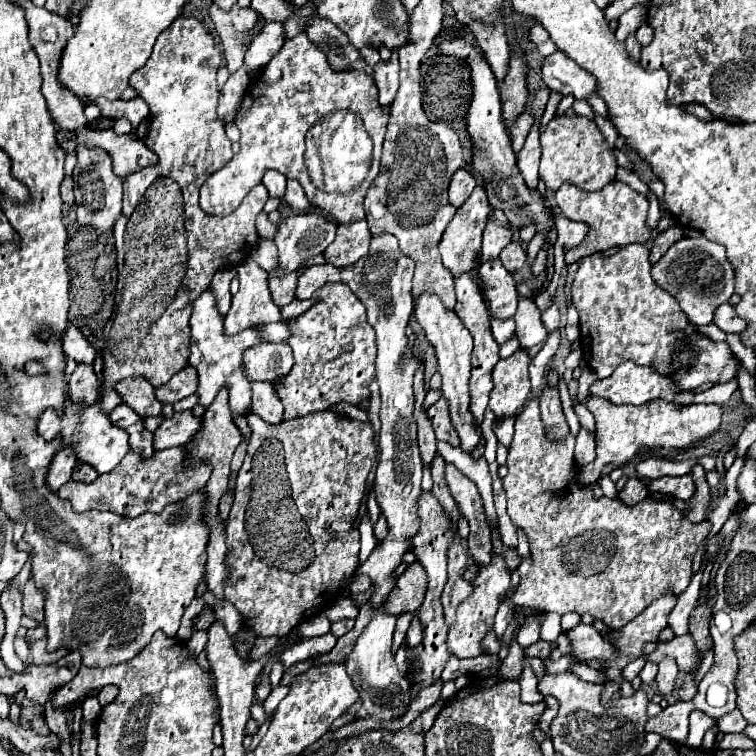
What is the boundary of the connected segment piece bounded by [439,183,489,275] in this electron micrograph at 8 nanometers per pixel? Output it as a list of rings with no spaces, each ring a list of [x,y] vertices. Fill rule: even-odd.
[[[481,183],[479,187],[473,189],[471,197],[457,209],[455,217],[447,225],[447,231],[443,233],[441,245],[439,245],[443,265],[453,275],[459,275],[459,271],[469,271],[471,263],[475,263],[475,251],[479,251],[479,243],[481,243],[481,235],[483,235],[487,219],[489,219],[489,201],[487,201],[487,193],[485,193],[483,183]]]

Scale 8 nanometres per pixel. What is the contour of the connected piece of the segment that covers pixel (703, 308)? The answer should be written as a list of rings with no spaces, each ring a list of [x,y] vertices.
[[[683,237],[675,241],[667,253],[651,267],[653,281],[667,293],[675,297],[681,311],[695,325],[707,325],[713,321],[713,311],[717,305],[727,303],[733,295],[733,271],[727,265],[727,255],[723,245],[711,243],[705,237]]]

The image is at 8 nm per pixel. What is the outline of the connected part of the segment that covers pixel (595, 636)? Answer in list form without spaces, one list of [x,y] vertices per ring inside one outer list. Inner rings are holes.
[[[577,625],[575,629],[571,629],[567,633],[573,641],[573,657],[579,659],[609,659],[613,661],[615,655],[619,655],[619,651],[613,647],[613,643],[609,639],[605,639],[603,635],[599,635],[599,631],[593,625]]]

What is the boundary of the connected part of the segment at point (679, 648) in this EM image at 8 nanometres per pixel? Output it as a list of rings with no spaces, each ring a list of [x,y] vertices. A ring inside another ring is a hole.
[[[691,633],[681,635],[681,637],[673,637],[667,643],[657,643],[657,649],[651,655],[643,655],[647,661],[653,663],[661,663],[665,657],[673,657],[679,671],[689,673],[699,665],[701,653],[695,647],[695,639]]]

